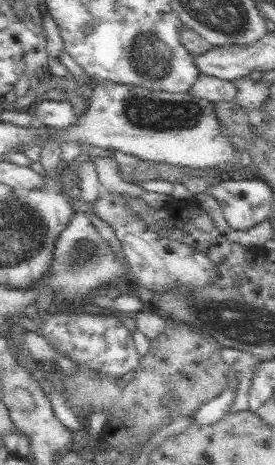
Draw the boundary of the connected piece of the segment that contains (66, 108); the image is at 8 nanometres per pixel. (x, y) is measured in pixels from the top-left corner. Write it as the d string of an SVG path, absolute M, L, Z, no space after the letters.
M69 99L65 101L41 101L36 109L37 122L46 123L61 131L72 128L81 119Z

